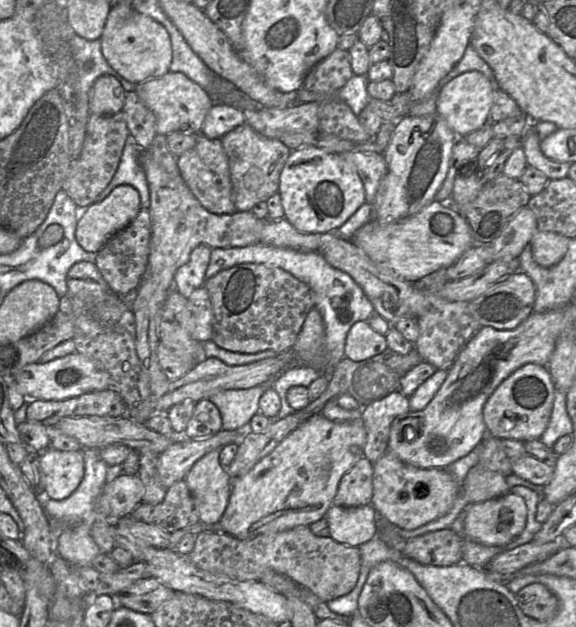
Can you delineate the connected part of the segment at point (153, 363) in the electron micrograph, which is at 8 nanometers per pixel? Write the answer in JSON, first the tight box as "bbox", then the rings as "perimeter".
{"bbox":[126,149,264,395],"perimeter":[[[141,149],[138,154],[138,162],[145,172],[149,186],[150,205],[148,213],[151,222],[151,249],[145,273],[137,289],[126,299],[133,311],[136,322],[136,352],[137,356],[149,376],[151,395],[163,395],[169,386],[170,380],[162,372],[158,358],[157,346],[159,337],[156,325],[156,315],[159,313],[169,290],[174,287],[174,274],[176,270],[185,264],[191,251],[199,245],[207,245],[212,248],[244,247],[259,242],[260,234],[264,227],[264,219],[256,217],[251,211],[234,211],[231,214],[214,214],[207,211],[195,198],[181,175],[171,175],[165,171],[152,157],[148,149]]]}

